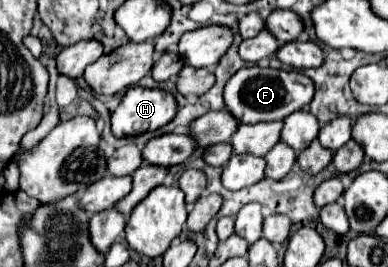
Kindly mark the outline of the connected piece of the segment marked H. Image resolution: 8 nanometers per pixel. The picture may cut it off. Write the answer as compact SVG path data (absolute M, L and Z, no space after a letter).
M130 87L112 113L112 133L116 137L134 137L156 131L176 117L176 107L174 95L164 89Z

